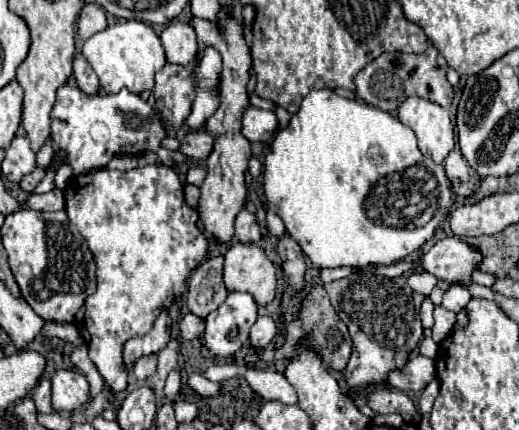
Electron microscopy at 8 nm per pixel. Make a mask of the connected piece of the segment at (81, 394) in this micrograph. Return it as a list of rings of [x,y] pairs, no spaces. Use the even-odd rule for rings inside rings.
[[[58,370],[52,376],[52,406],[56,412],[74,412],[88,400],[88,380],[78,370]]]

